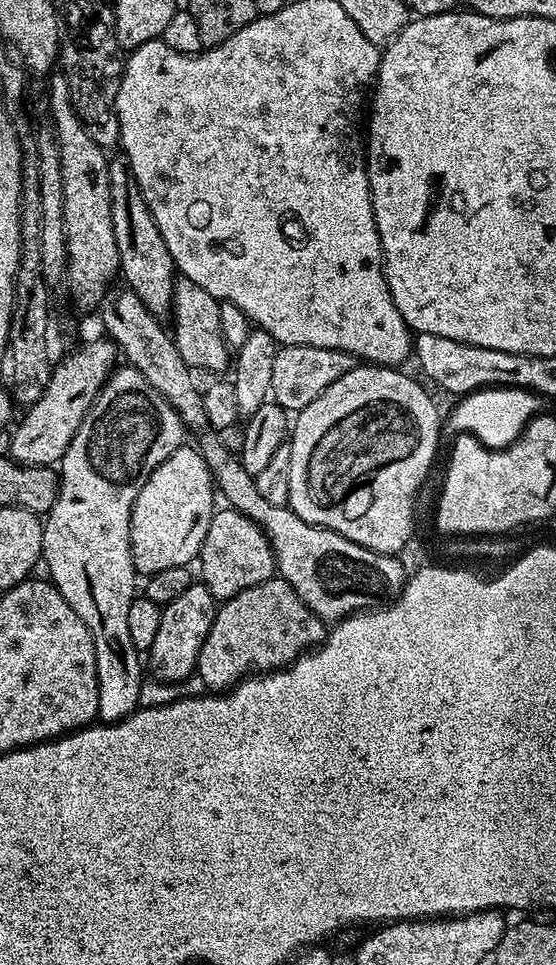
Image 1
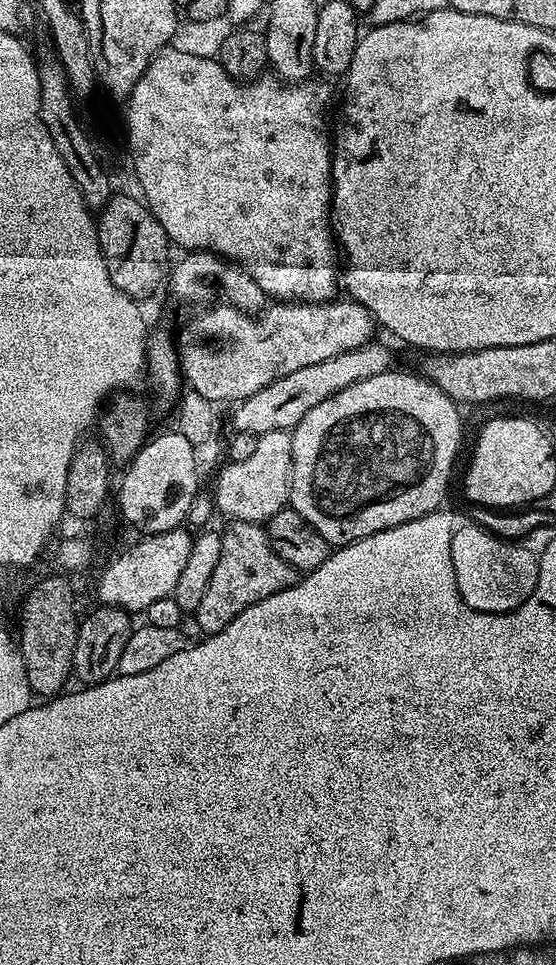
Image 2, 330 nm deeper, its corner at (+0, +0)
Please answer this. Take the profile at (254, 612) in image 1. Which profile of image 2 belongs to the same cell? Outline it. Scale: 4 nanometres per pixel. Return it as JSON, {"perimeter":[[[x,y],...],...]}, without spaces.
{"perimeter":[[[232,520],[228,529],[222,532],[222,554],[218,558],[218,566],[214,566],[214,574],[210,578],[210,586],[206,586],[206,594],[202,594],[202,602],[198,602],[194,613],[196,624],[201,633],[211,634],[220,632],[246,606],[254,606],[262,598],[270,598],[270,594],[278,594],[290,586],[294,586],[298,579],[298,569],[290,566],[270,546],[268,533],[259,523]]]}

